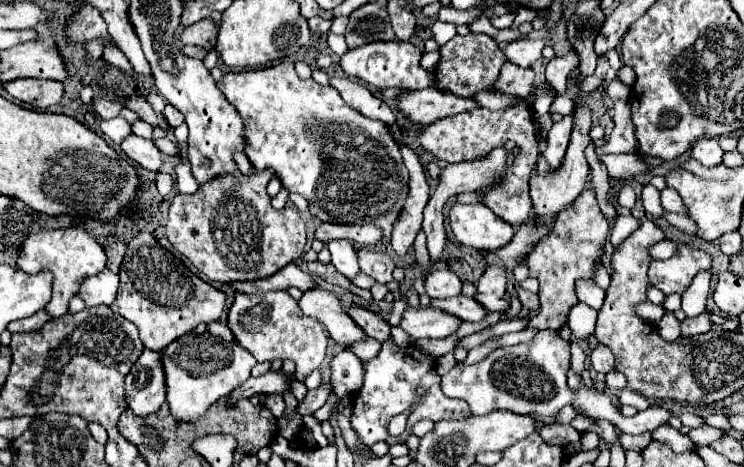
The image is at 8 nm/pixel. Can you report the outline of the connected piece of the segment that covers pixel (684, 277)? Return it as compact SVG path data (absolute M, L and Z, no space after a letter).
M676 251L676 255L672 255L666 261L662 259L652 261L648 269L648 279L664 295L684 293L700 271L708 271L708 269L688 269L688 253Z

